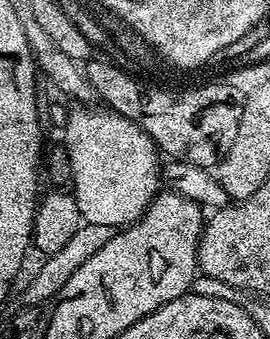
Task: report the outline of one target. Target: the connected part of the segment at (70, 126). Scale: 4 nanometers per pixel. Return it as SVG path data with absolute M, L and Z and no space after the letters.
M80 106L77 112L68 116L68 121L62 124L64 141L62 147L68 152L70 167L73 170L71 191L78 202L78 210L83 223L102 223L104 226L119 229L140 218L148 208L148 203L161 191L160 160L161 153L151 138L140 129L135 120L128 120L125 116L109 110L107 107Z

